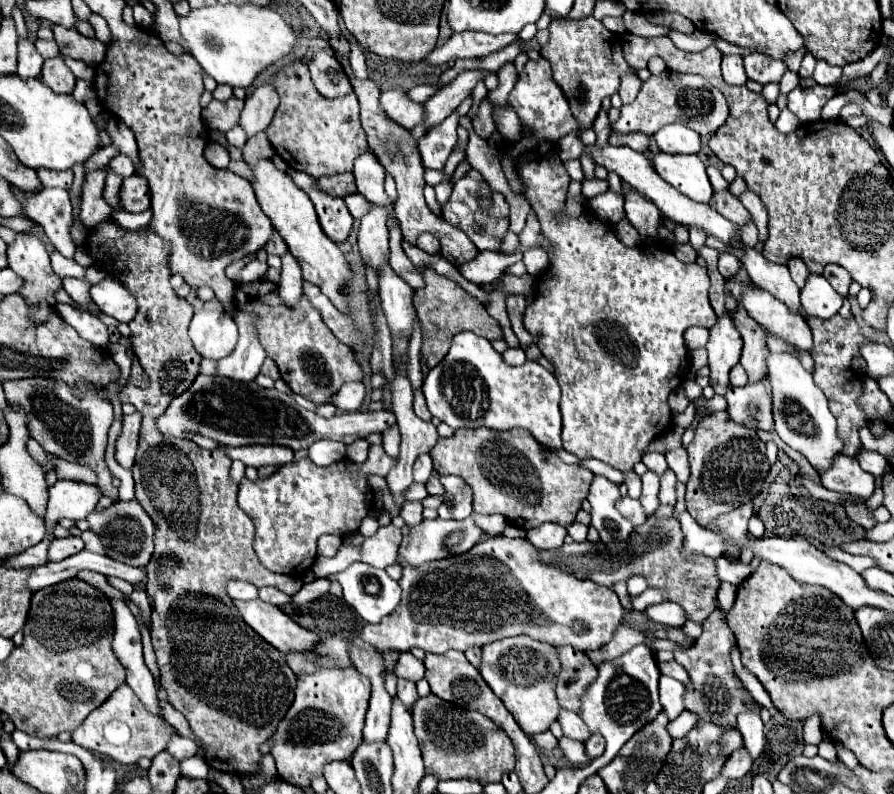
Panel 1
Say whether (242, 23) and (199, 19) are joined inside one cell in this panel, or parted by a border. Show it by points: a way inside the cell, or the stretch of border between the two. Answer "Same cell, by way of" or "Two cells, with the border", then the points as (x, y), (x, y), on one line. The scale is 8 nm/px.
Same cell, by way of (220, 30)

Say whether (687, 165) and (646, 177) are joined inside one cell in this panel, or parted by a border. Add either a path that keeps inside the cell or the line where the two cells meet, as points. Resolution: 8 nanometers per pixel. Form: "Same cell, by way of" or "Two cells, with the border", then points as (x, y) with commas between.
Two cells, with the border (647, 154), (649, 159), (653, 161), (654, 170), (658, 173), (658, 176), (661, 176), (662, 180), (665, 180), (678, 192), (686, 195)

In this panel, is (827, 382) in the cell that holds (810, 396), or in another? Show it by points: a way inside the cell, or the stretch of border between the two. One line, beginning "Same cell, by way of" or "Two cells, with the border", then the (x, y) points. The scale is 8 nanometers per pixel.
Two cells, with the border (813, 373), (816, 386), (826, 395), (830, 412), (832, 412), (837, 420), (837, 431), (843, 440), (841, 455)

